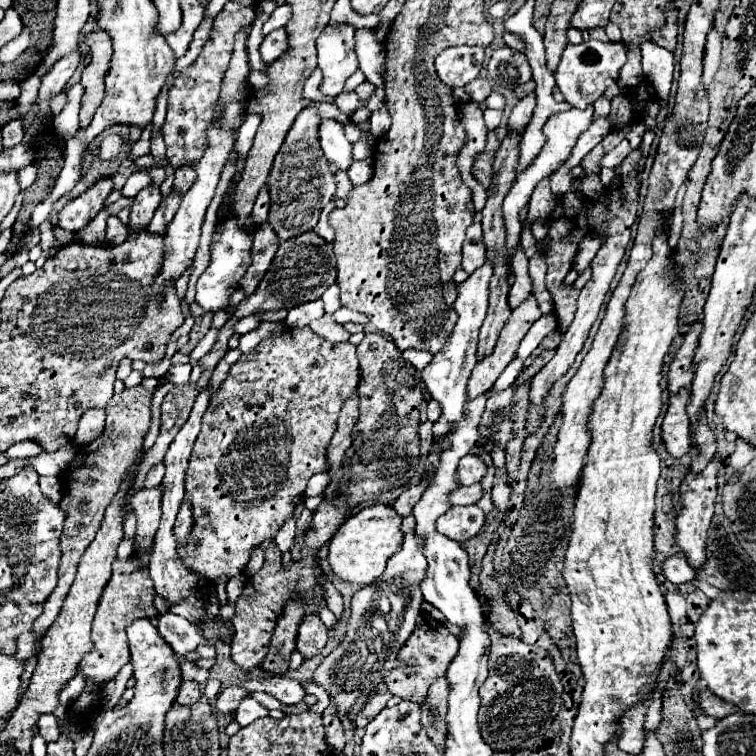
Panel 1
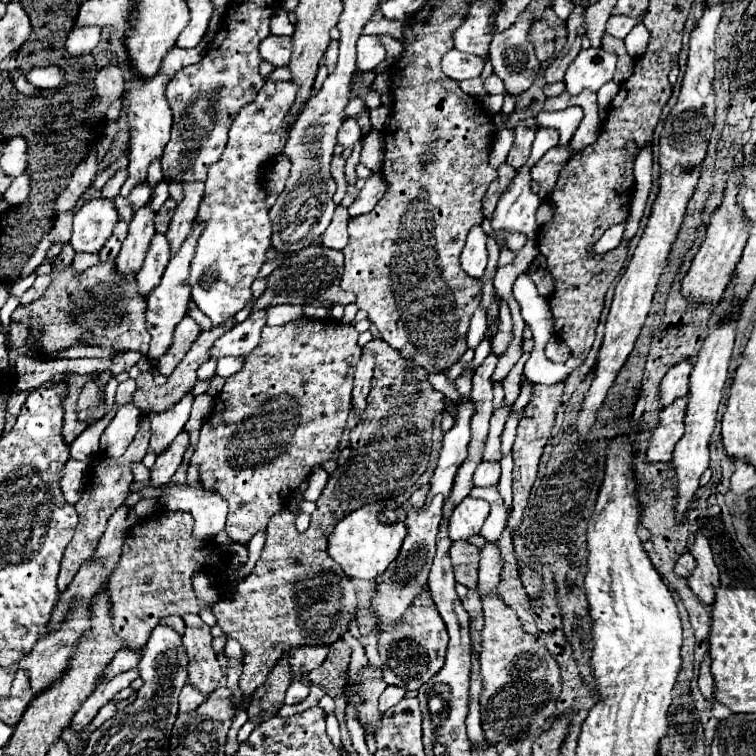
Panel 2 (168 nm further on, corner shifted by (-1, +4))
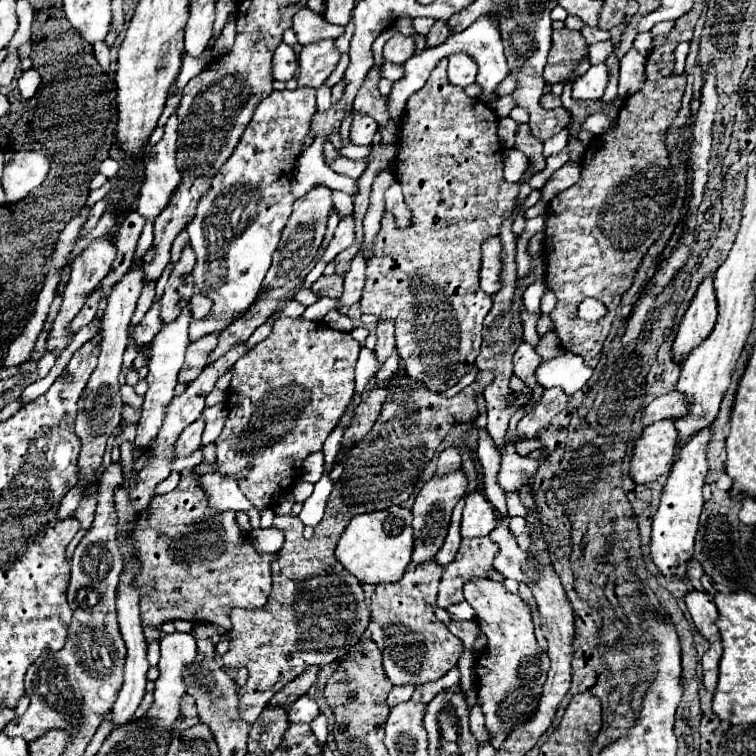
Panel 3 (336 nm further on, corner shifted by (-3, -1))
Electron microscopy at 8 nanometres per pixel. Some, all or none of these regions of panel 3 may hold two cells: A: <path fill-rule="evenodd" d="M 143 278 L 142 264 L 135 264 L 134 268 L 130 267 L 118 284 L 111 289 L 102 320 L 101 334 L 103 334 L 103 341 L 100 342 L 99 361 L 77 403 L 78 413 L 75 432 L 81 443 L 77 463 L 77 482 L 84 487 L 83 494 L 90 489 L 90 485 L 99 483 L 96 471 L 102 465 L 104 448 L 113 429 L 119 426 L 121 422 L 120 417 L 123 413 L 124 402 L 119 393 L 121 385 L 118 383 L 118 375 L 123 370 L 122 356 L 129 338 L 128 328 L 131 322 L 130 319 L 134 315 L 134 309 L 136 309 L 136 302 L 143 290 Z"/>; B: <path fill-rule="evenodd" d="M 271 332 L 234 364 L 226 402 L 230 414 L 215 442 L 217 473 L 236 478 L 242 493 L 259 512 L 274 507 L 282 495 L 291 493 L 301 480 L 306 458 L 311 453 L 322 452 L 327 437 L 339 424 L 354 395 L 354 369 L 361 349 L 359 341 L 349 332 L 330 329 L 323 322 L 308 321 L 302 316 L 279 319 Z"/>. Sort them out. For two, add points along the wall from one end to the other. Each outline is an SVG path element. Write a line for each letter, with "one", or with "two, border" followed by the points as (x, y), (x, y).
A: one
B: one

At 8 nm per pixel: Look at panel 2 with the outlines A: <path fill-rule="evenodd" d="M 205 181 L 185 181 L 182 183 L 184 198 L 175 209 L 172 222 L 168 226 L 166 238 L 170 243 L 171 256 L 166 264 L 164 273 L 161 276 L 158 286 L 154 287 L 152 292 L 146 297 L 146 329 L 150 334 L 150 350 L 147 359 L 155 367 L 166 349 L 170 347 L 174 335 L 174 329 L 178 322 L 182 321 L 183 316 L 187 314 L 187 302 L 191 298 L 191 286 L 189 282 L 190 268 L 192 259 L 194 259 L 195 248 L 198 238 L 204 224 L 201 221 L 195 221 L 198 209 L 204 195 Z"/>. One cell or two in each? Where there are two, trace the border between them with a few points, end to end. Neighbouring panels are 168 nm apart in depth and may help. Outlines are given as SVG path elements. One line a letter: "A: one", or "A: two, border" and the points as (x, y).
A: two, border (195, 221), (189, 227), (184, 239), (171, 253)

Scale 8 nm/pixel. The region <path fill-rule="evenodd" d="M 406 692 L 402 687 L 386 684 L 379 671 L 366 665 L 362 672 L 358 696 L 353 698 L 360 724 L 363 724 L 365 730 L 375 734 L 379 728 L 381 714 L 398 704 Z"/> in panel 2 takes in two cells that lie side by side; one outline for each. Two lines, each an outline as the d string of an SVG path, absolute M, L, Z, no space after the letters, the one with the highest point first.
M369 665L365 666L358 696L355 696L353 701L358 710L360 724L363 724L365 730L368 729L374 734L381 721L381 713L379 712L380 695L388 686L381 678L379 671L375 671Z
M389 685L386 687L379 699L379 712L384 714L388 708L398 704L399 700L405 697L406 690L402 687Z

